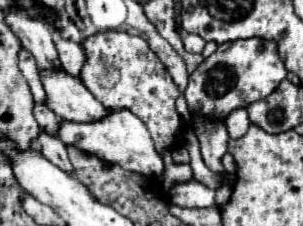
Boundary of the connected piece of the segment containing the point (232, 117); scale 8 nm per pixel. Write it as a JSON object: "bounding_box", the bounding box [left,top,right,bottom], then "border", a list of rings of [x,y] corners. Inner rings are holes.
{"bounding_box":[225,107,251,137],"border":[[[241,107],[241,109],[231,111],[231,113],[227,115],[225,123],[227,123],[229,137],[241,137],[241,135],[243,135],[243,133],[249,129],[249,125],[251,125],[249,115],[247,115],[247,111],[245,111],[243,107]]]}

